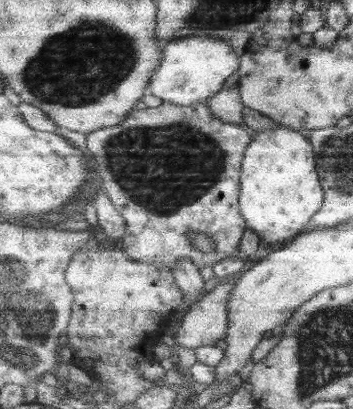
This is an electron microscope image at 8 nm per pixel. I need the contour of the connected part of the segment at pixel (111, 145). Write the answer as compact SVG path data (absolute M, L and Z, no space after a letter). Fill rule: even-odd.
M164 101L160 107L135 109L123 124L89 133L87 150L93 168L127 222L127 235L122 244L127 256L171 272L179 268L183 259L193 259L199 268L214 267L219 261L235 259L250 227L243 217L241 198L244 160L253 139L241 125L219 118L207 103L181 106L169 101ZM195 231L215 237L215 243L219 245L215 254L203 254L195 248L191 236Z

